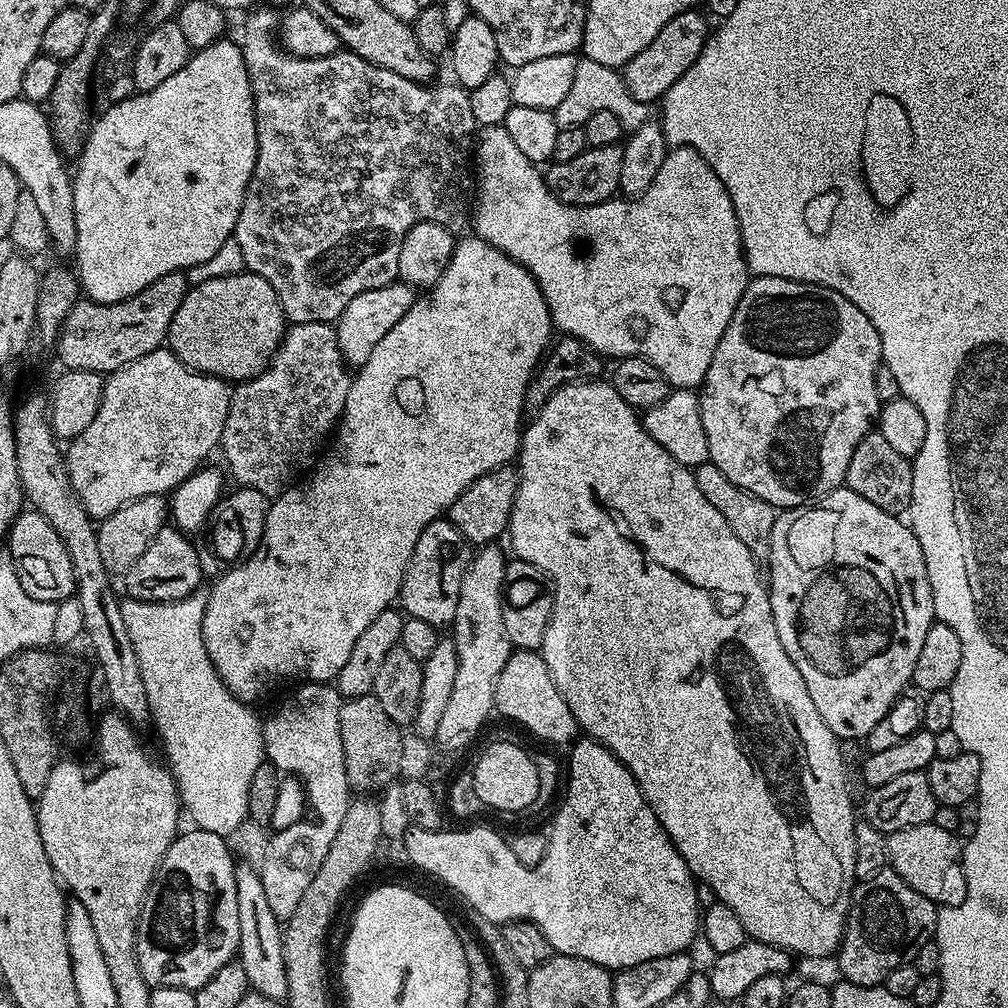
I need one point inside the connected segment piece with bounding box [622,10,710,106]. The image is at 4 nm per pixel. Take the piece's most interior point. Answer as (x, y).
(648, 76)

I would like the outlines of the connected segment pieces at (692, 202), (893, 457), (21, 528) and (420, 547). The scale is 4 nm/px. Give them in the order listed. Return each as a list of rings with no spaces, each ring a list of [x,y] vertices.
[[[485,124],[474,136],[474,180],[476,176],[476,213],[472,216],[475,235],[485,240],[490,246],[502,250],[514,262],[526,269],[542,290],[548,313],[552,319],[552,327],[557,333],[572,336],[580,340],[587,348],[601,357],[623,358],[625,356],[641,356],[660,371],[673,389],[699,389],[706,378],[706,370],[710,370],[710,358],[714,358],[714,350],[718,350],[718,342],[722,342],[722,334],[726,334],[726,326],[730,326],[730,318],[734,318],[734,310],[742,298],[750,279],[748,263],[744,257],[744,247],[740,237],[738,218],[734,214],[734,202],[730,202],[730,194],[726,186],[722,186],[722,178],[693,148],[673,147],[662,162],[654,182],[646,186],[642,195],[635,198],[613,198],[597,204],[578,206],[564,204],[548,188],[541,169],[533,164],[514,141],[506,134],[504,127],[498,124]]]
[[[873,430],[866,434],[866,438],[862,438],[862,442],[858,442],[858,446],[854,446],[844,484],[854,494],[866,498],[866,502],[874,502],[878,510],[886,510],[891,516],[903,517],[912,507],[912,460],[898,454],[898,450],[892,449],[886,438],[882,438],[879,430]]]
[[[35,510],[21,511],[12,524],[6,537],[6,549],[12,556],[13,565],[18,574],[18,581],[26,593],[36,599],[64,602],[76,590],[74,566],[70,562],[70,554],[58,536],[58,530],[50,526],[50,522]]]
[[[447,518],[430,522],[430,526],[422,530],[404,571],[398,597],[399,603],[404,603],[403,611],[408,616],[422,618],[422,622],[430,622],[438,630],[443,629],[443,624],[444,627],[451,625],[469,563],[470,545],[462,533]]]

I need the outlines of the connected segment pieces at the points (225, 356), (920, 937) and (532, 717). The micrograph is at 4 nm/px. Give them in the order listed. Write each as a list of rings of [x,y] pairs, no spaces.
[[[245,270],[189,287],[178,314],[170,322],[166,344],[193,372],[243,382],[268,369],[272,355],[284,341],[285,331],[284,307],[274,286],[266,278]]]
[[[886,866],[874,878],[861,880],[853,887],[848,907],[848,920],[844,924],[844,937],[835,953],[834,961],[840,967],[845,981],[863,988],[875,989],[883,985],[890,970],[911,964],[913,958],[936,935],[938,908],[933,901],[918,894],[897,872]]]
[[[516,650],[509,656],[494,690],[494,705],[497,713],[501,712],[508,720],[517,720],[528,732],[549,740],[552,744],[564,744],[575,741],[578,736],[578,725],[570,706],[554,686],[550,670],[543,656],[536,650]]]

